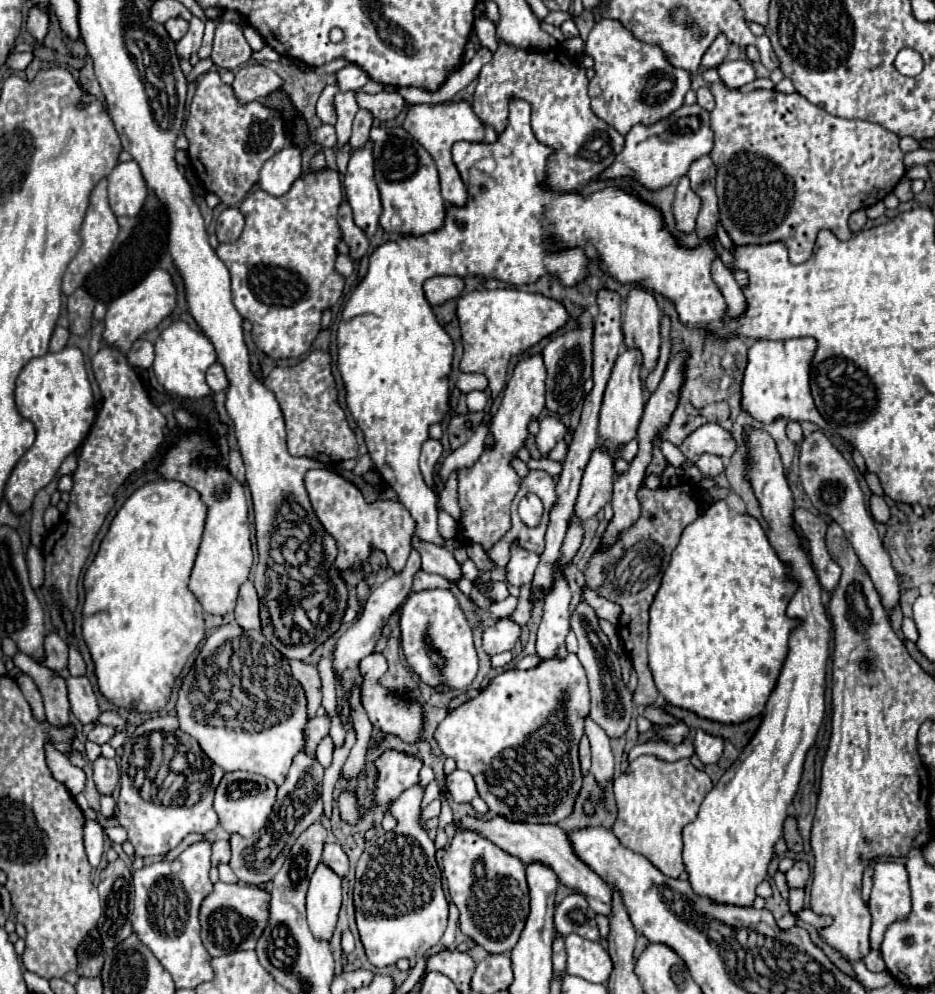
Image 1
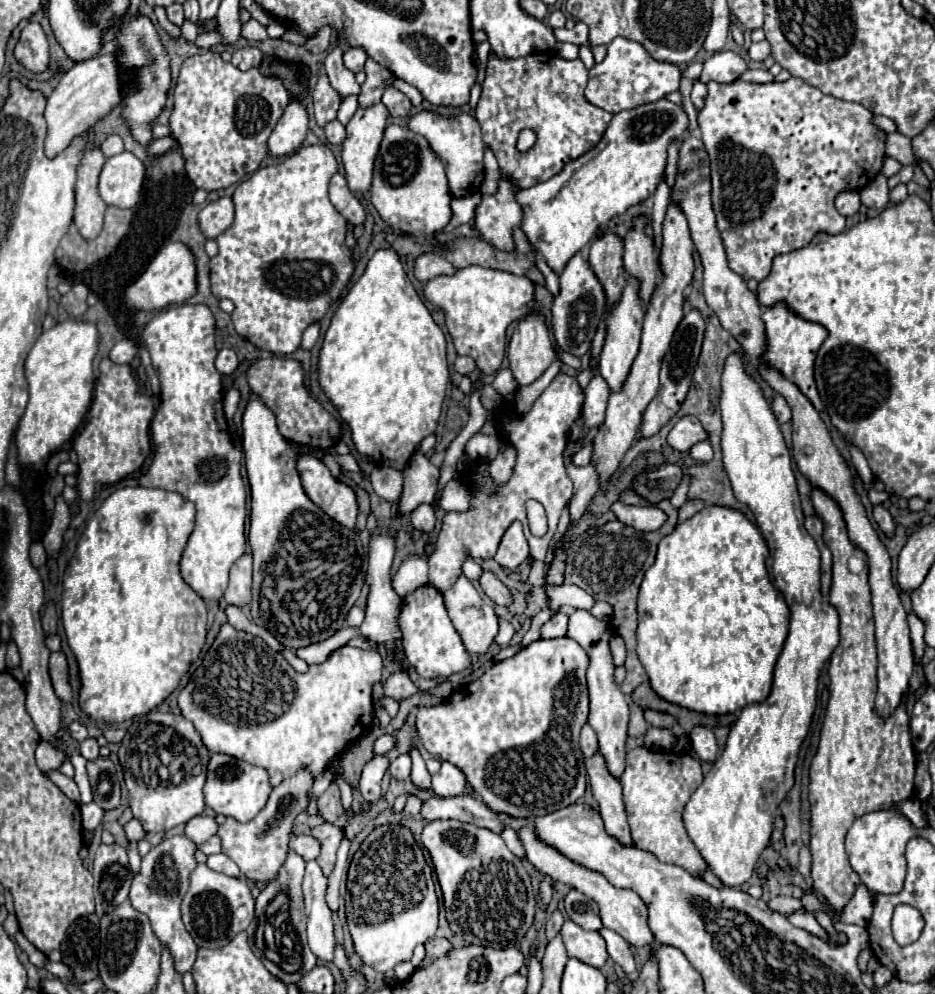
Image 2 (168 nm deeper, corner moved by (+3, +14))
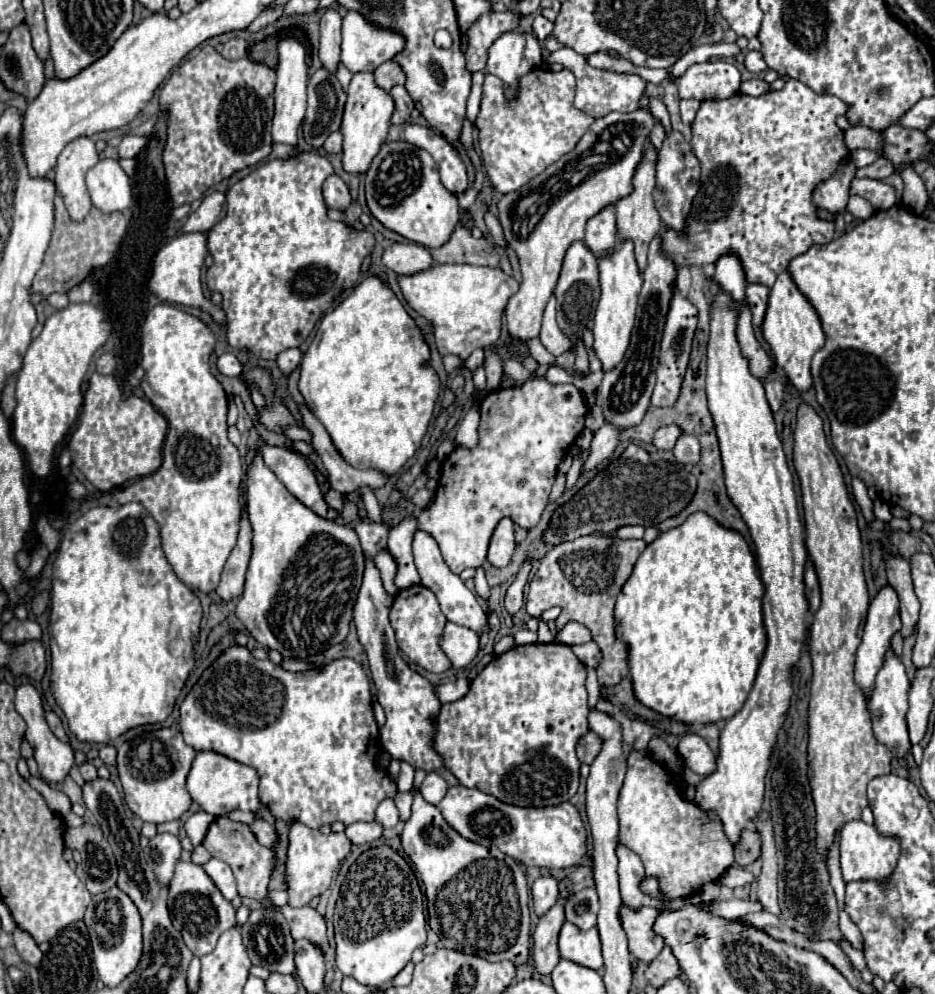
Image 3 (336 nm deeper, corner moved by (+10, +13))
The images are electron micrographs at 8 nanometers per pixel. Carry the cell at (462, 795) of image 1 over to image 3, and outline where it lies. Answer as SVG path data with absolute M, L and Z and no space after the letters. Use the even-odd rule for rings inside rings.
M429 772L427 776L425 776L425 780L423 780L423 784L421 784L421 796L429 802L429 804L439 804L441 802L441 798L445 796L445 792L447 792L447 782L441 778L441 774L437 774L437 772Z

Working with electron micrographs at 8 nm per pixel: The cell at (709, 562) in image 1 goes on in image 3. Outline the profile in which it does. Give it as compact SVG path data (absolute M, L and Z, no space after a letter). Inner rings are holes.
M697 512L697 514L691 514L681 526L659 534L645 548L645 552L639 556L629 580L621 588L621 592L617 596L617 602L615 602L615 634L617 634L619 640L623 640L627 644L629 674L631 674L631 680L633 680L635 698L643 706L659 712L661 716L673 718L673 720L689 724L689 726L733 718L733 714L737 714L741 710L741 706L745 704L745 700L747 700L747 696L753 688L757 668L759 668L759 662L761 662L761 658L765 654L765 646L767 646L767 634L765 634L765 628L763 628L763 612L761 612L763 594L765 594L765 588L759 580L755 558L753 558L747 542L743 540L743 536L739 532L725 530L723 526L713 522L713 518L709 518L707 514Z

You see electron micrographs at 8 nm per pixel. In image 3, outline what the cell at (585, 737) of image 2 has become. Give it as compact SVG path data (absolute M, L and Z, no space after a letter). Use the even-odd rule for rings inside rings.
M587 732L577 744L579 760L585 762L585 764L591 764L595 760L595 756L601 752L601 746L603 746L601 738L597 734L593 734L593 732Z

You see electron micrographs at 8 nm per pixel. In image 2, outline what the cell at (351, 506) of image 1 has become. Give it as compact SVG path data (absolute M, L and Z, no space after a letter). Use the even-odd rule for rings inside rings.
M300 455L296 469L302 477L306 495L336 523L354 529L358 515L354 489L334 479L330 469L314 455Z

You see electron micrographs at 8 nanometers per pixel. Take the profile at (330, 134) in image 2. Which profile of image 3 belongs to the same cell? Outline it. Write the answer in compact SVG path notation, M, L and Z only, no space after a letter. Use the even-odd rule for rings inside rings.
M333 132L333 134L327 138L323 150L325 150L327 154L339 154L339 152L341 152L341 144L343 144L343 136L341 136L339 132Z

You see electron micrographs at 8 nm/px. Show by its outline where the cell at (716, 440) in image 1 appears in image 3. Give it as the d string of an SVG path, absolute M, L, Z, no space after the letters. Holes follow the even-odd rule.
M663 426L655 432L653 446L659 448L659 450L673 450L679 434L681 434L681 430L677 426Z

